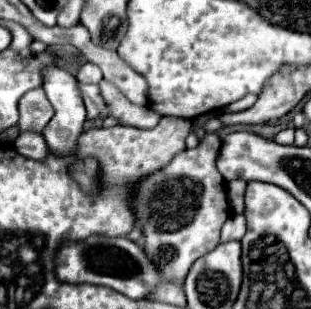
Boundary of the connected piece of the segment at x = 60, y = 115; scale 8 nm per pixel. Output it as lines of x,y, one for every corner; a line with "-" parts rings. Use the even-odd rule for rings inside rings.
48,67
48,69
42,69
42,79
44,79
42,87
44,87
46,95
48,95
48,101
52,103
54,111
56,111
54,117
52,117
52,121
44,127
46,145
48,145
48,149
52,149
52,151
56,151
60,155
72,153
74,145
76,145
76,139
82,133
84,121
86,121
86,109
84,109
84,103
80,99
80,93
76,89
76,77
72,77
64,69

